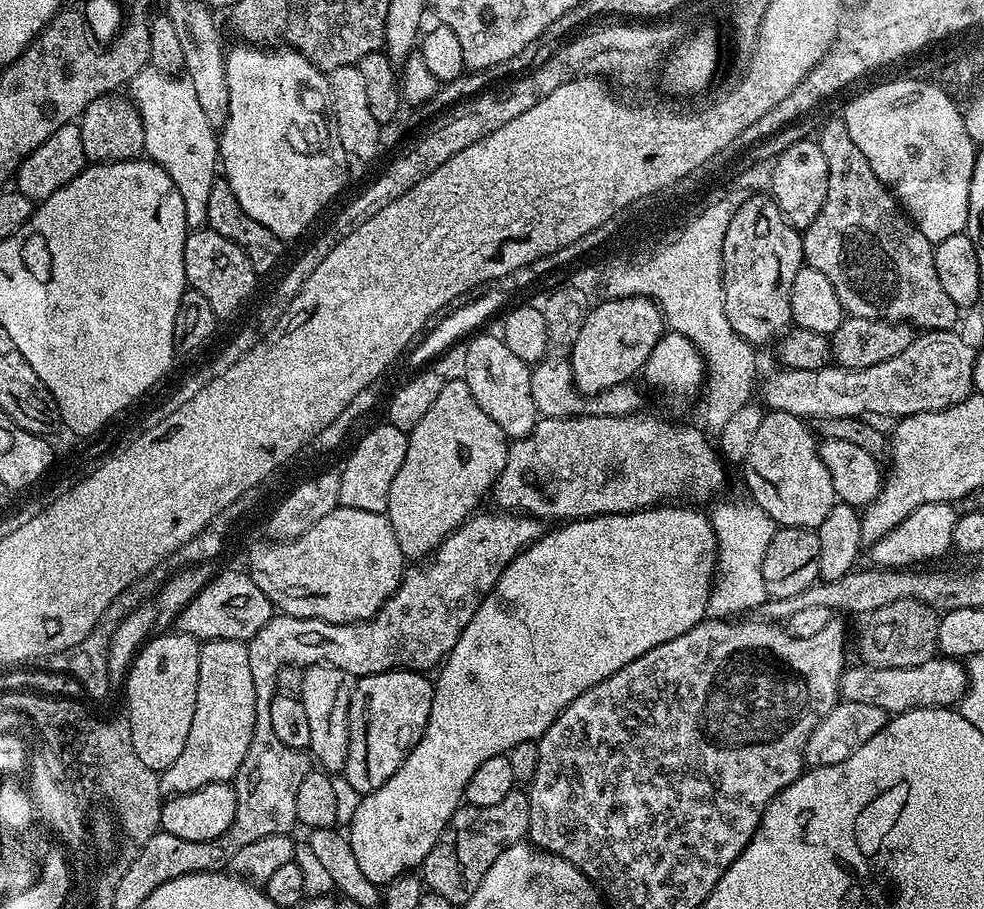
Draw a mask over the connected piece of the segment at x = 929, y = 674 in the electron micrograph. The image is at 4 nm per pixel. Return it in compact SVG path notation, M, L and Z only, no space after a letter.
M937 658L909 668L870 668L863 662L845 667L840 679L840 700L866 702L889 714L909 712L912 708L952 708L968 691L968 670L959 659Z

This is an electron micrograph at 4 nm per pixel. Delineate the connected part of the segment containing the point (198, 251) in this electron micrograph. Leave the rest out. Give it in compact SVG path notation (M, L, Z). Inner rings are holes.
M207 226L189 231L184 247L184 279L187 287L198 290L206 302L210 302L210 310L218 318L232 316L252 296L256 288L258 273L250 266L250 258L230 238L222 238L213 228Z

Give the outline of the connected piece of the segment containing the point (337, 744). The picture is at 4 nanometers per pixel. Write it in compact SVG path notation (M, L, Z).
M315 664L304 668L299 698L302 706L306 706L306 718L310 725L310 756L329 774L340 774L344 771L350 746L350 698L354 694L356 681L357 677L339 669L338 666Z

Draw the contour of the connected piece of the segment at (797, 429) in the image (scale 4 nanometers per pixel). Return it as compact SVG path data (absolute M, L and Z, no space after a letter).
M771 410L763 413L758 430L751 439L750 450L746 453L742 469L744 480L748 483L747 495L777 526L815 530L822 522L826 522L826 514L830 514L830 510L838 502L830 470L826 470L826 462L822 462L820 457L817 433L801 417L794 414Z

